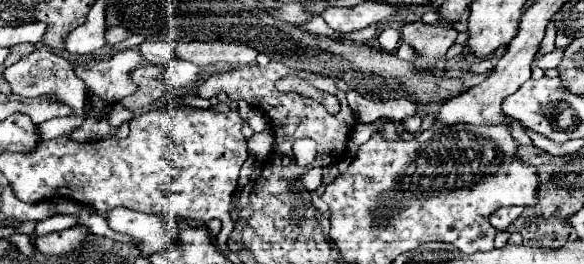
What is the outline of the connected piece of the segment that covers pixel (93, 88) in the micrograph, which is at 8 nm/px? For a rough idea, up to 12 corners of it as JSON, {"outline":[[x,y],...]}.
{"outline":[[123,50],[75,68],[87,94],[109,104],[135,94],[143,58]]}

